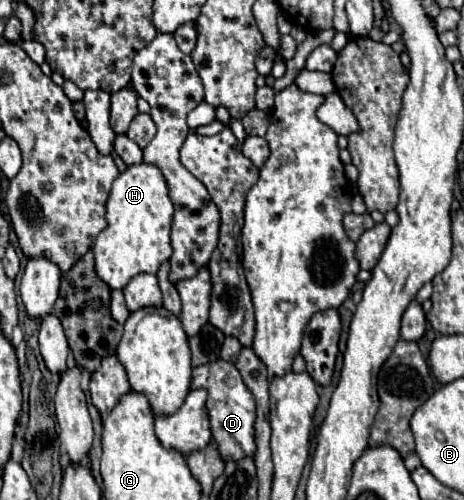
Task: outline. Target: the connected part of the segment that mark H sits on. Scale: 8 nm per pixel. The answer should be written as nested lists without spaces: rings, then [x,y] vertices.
[[[153,164],[127,166],[125,172],[113,182],[107,200],[107,228],[95,238],[95,272],[111,288],[123,290],[127,282],[145,272],[155,274],[163,262],[171,256],[169,232],[171,232],[173,202],[167,194],[167,184],[161,170]]]

